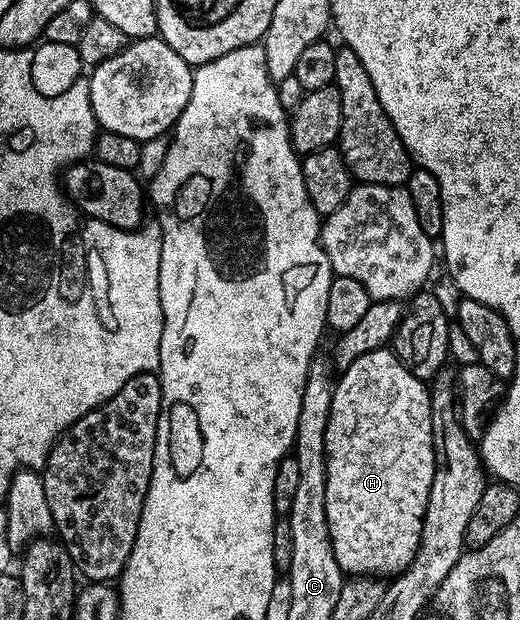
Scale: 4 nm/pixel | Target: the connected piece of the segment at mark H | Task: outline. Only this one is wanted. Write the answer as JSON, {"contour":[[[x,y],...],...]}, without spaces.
{"contour":[[[382,348],[375,352],[367,352],[355,360],[347,369],[340,371],[333,388],[331,400],[331,416],[327,420],[325,433],[325,463],[327,464],[327,496],[325,511],[327,512],[327,528],[331,536],[331,548],[335,552],[335,560],[345,576],[396,576],[402,574],[415,560],[415,552],[419,548],[419,540],[423,532],[423,516],[427,512],[427,496],[431,496],[431,480],[435,476],[435,448],[433,447],[433,399],[431,390],[424,382],[420,382],[404,364],[397,359],[392,349]]]}

